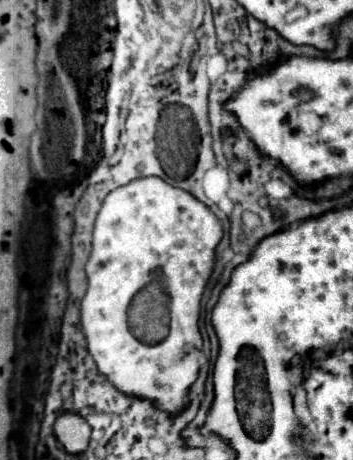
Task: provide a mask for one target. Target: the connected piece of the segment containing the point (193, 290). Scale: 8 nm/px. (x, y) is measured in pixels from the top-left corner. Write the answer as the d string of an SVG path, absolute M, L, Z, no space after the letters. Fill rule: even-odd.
M137 178L109 192L95 220L93 248L85 266L89 288L81 300L81 330L89 342L87 350L93 356L99 374L107 376L107 380L117 390L127 396L153 400L157 408L163 408L171 416L187 408L189 394L191 394L191 388L181 386L179 370L183 370L183 378L187 372L187 382L193 382L199 376L199 354L203 348L203 338L199 332L201 298L209 282L209 276L213 272L215 248L221 242L221 238L223 238L221 222L209 210L209 206L199 202L189 192L181 188L173 188L161 178ZM157 270L161 271L162 278L167 280L165 291L171 302L169 309L171 330L163 342L147 345L133 338L131 332L127 332L127 304L131 302L131 296L135 296L143 288L143 284L148 284L155 278Z

